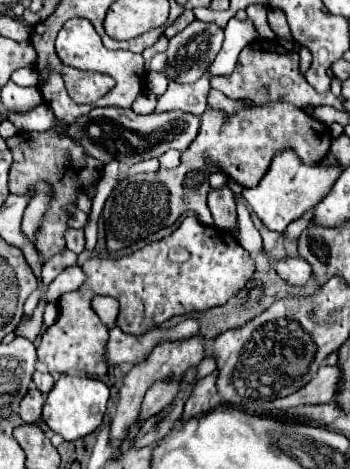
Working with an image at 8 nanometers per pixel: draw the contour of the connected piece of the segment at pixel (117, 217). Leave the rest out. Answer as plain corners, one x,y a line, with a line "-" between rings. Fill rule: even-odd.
263,104
237,114
207,110
201,120
201,130
193,144
181,154
179,166
160,168
155,172
155,180
163,184
161,188
145,186
145,174
139,174
121,180
109,194
103,208
105,242
109,252
119,252
139,240
149,238
161,228
173,226
185,212
195,212
199,222
211,226
213,220
207,208
211,166
217,166
227,178
235,180
243,188
255,188
255,184
259,184
267,174
275,154
283,152
283,148
295,150
303,164
315,166
329,154
331,146
329,126
291,104
-
207,160
211,164
207,164

